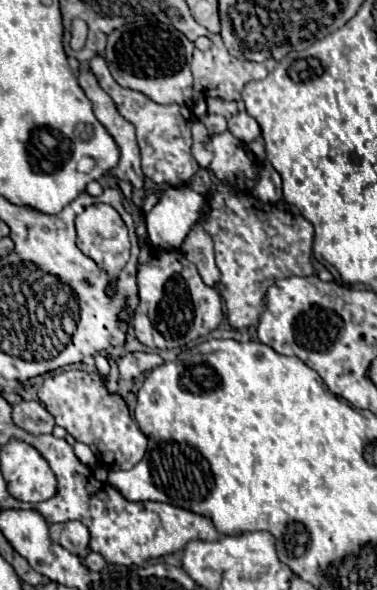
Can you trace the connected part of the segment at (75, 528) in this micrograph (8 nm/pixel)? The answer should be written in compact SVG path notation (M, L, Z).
M60 522L50 524L48 528L50 540L66 548L70 554L76 554L84 558L84 554L90 554L90 532L82 522Z

